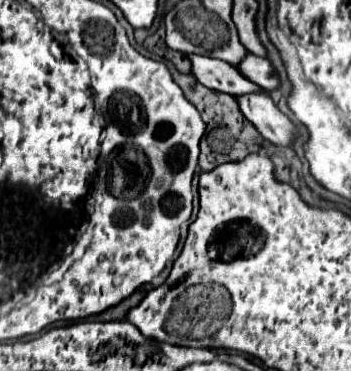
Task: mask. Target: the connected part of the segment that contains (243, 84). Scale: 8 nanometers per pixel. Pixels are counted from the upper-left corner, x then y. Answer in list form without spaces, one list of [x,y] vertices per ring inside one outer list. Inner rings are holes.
[[[188,54],[188,60],[192,62],[192,76],[210,90],[218,90],[230,96],[242,96],[260,90],[256,84],[252,84],[232,64],[226,64],[224,60],[200,54]]]

